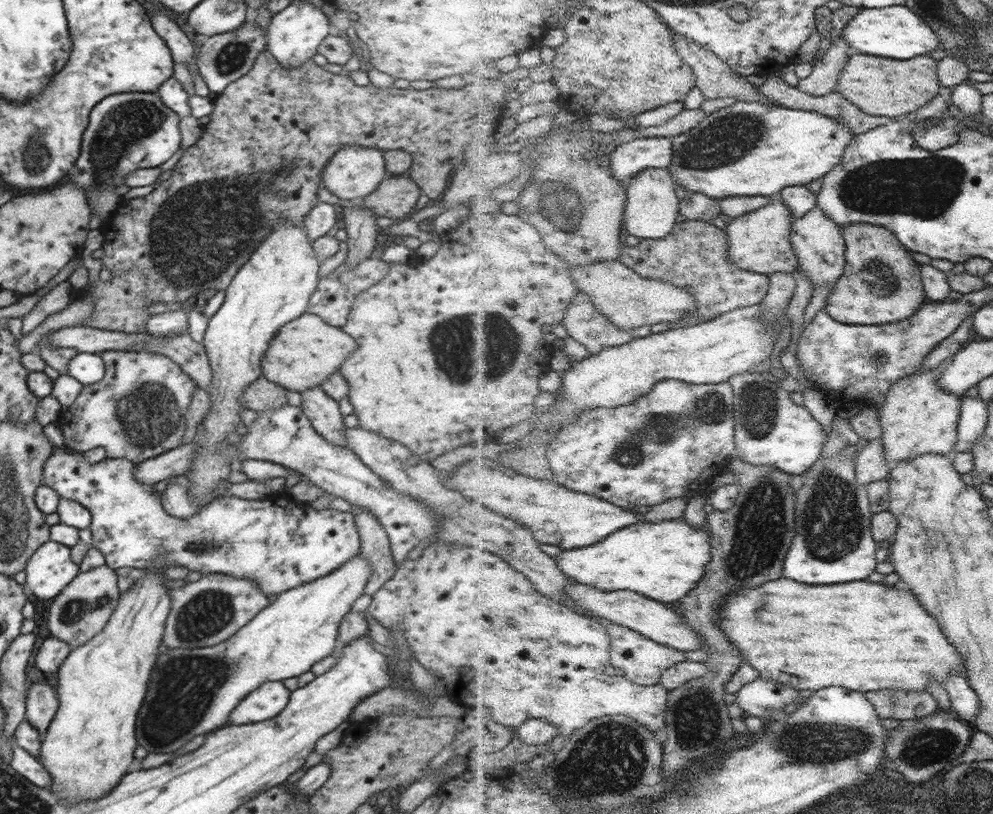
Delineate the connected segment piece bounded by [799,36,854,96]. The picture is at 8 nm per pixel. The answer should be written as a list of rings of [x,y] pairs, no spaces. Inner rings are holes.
[[[846,37],[832,44],[822,60],[817,61],[812,69],[812,75],[801,79],[800,88],[808,94],[826,96],[837,90],[846,66],[850,64],[852,46]]]

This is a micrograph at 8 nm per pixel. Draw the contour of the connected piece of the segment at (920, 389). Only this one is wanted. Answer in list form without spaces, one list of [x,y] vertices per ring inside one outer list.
[[[941,367],[907,376],[889,391],[888,400],[881,409],[881,419],[887,459],[893,466],[926,453],[954,453],[958,443],[962,399],[941,388],[937,381],[941,373],[939,370]]]

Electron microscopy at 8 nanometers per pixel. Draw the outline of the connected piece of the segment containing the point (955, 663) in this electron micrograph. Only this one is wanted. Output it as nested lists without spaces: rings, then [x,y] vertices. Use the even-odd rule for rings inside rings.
[[[782,578],[782,580],[774,580],[770,584],[764,584],[762,588],[742,590],[742,592],[738,592],[738,594],[734,594],[730,598],[730,604],[726,604],[726,610],[722,614],[722,628],[742,648],[744,656],[762,672],[762,678],[768,678],[768,680],[774,680],[774,682],[782,682],[782,684],[794,684],[794,687],[802,690],[819,691],[822,688],[828,688],[828,686],[836,684],[836,686],[846,686],[846,688],[863,693],[884,689],[926,691],[926,688],[932,682],[938,681],[944,684],[950,675],[953,675],[956,671],[959,673],[964,672],[966,668],[965,657],[957,651],[956,645],[945,636],[936,617],[921,604],[921,601],[918,600],[918,595],[912,589],[904,591],[903,589],[895,588],[894,585],[877,583],[872,580],[862,580],[862,582],[853,582],[852,584],[840,583],[814,586],[814,584],[802,584],[798,580]]]

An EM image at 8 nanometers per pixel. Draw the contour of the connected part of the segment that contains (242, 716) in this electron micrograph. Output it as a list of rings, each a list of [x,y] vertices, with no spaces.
[[[283,681],[261,684],[244,697],[238,708],[229,715],[229,720],[232,724],[249,725],[275,718],[288,705],[290,693]]]

